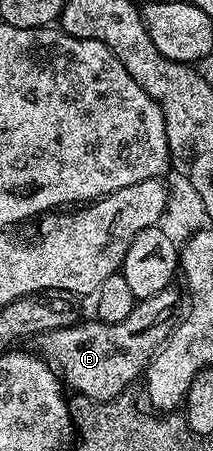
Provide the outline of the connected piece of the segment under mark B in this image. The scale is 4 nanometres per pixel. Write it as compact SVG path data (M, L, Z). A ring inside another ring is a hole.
M170 287L159 295L151 295L151 299L138 301L136 307L131 311L131 315L127 315L127 319L123 319L123 323L103 323L90 319L90 321L82 320L76 325L68 325L66 329L52 329L46 333L38 333L32 338L31 344L34 345L32 348L35 350L36 356L40 357L42 361L46 361L70 390L73 388L75 392L90 397L87 398L90 402L112 401L120 398L123 394L121 392L136 377L138 380L144 374L145 367L152 360L154 353L161 348L170 333L173 332L175 324L173 312L177 309L175 290L176 288Z

